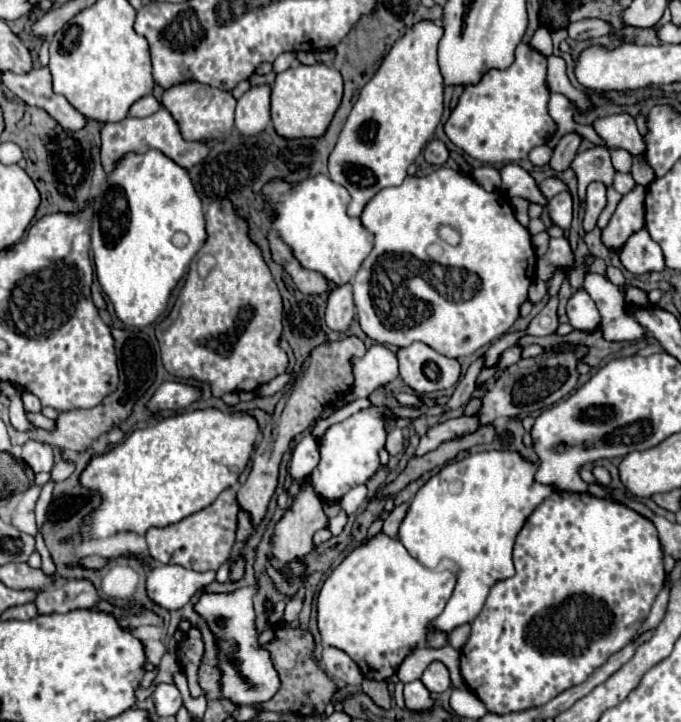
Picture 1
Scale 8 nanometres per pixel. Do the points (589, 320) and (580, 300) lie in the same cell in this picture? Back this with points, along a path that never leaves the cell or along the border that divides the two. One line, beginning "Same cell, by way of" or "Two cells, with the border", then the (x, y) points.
Same cell, by way of (582, 310)

